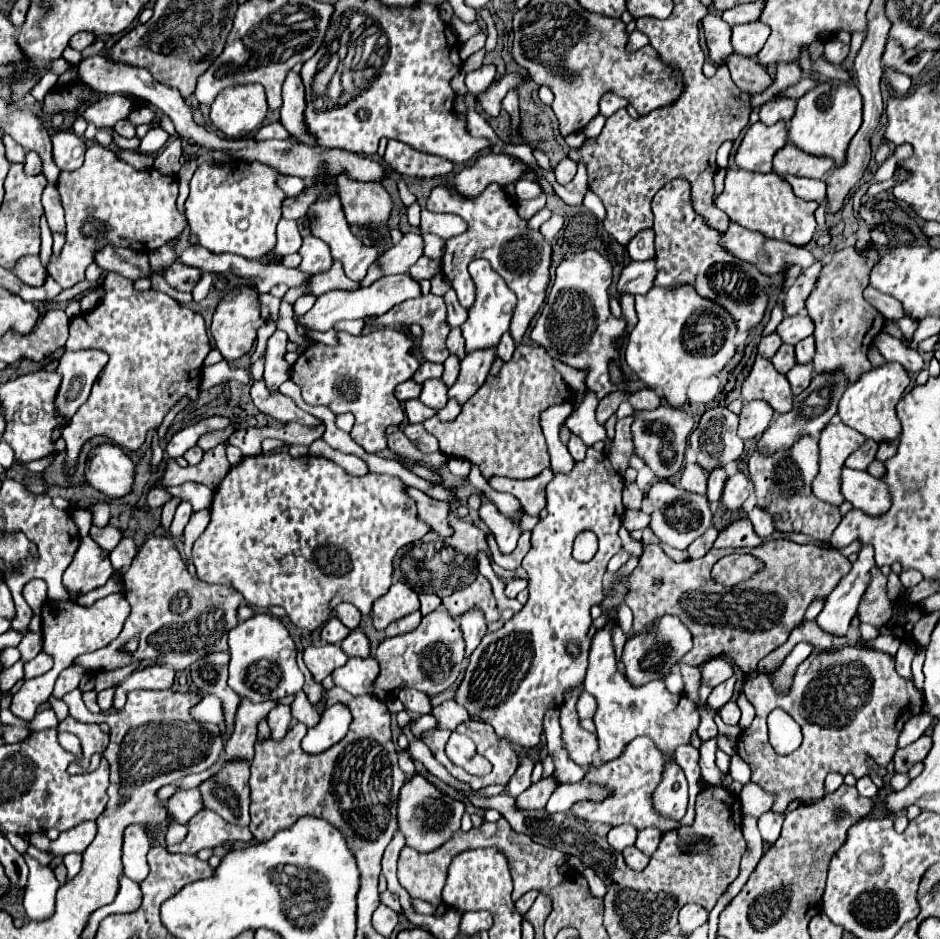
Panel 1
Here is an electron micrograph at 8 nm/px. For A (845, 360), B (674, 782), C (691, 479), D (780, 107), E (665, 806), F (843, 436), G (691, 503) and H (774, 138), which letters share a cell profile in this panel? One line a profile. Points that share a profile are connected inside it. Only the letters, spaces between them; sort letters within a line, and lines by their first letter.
A
B E
C
D
F
G
H

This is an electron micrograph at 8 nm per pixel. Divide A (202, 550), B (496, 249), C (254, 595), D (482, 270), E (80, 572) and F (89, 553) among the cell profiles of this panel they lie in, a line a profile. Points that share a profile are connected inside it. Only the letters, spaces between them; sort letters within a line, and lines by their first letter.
A C
B
D
E F

